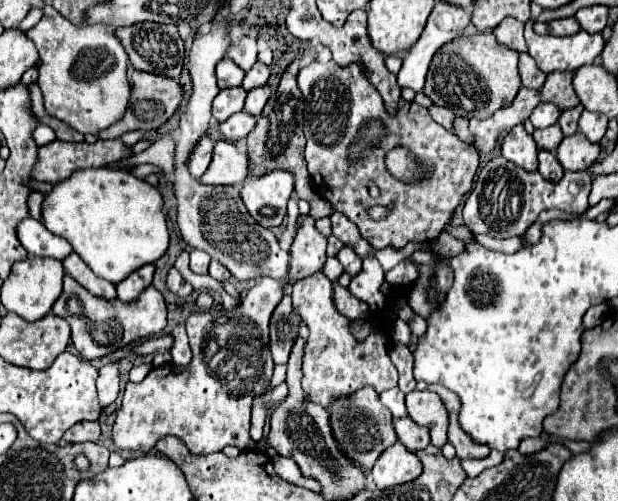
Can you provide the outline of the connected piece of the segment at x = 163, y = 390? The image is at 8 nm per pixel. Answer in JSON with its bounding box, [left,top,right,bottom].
[113,280,283,454]

